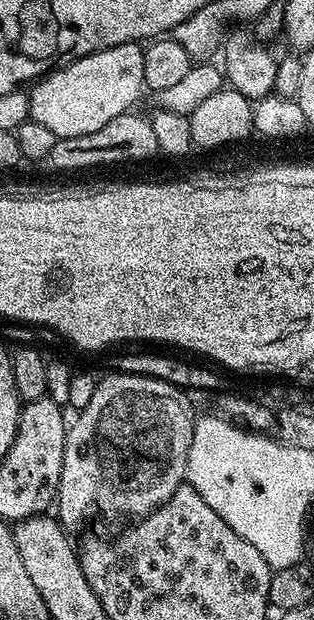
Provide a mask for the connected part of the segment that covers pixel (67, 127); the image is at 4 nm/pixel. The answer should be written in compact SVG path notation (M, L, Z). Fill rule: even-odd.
M136 41L113 45L88 57L79 57L41 78L33 86L35 89L29 90L30 121L43 125L55 138L92 135L92 131L100 131L116 115L133 110L145 84L143 46Z

